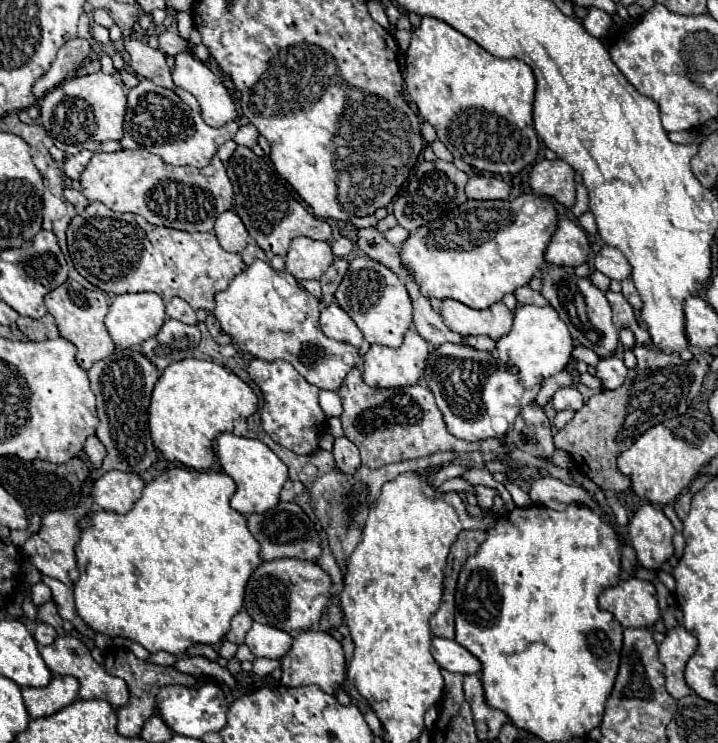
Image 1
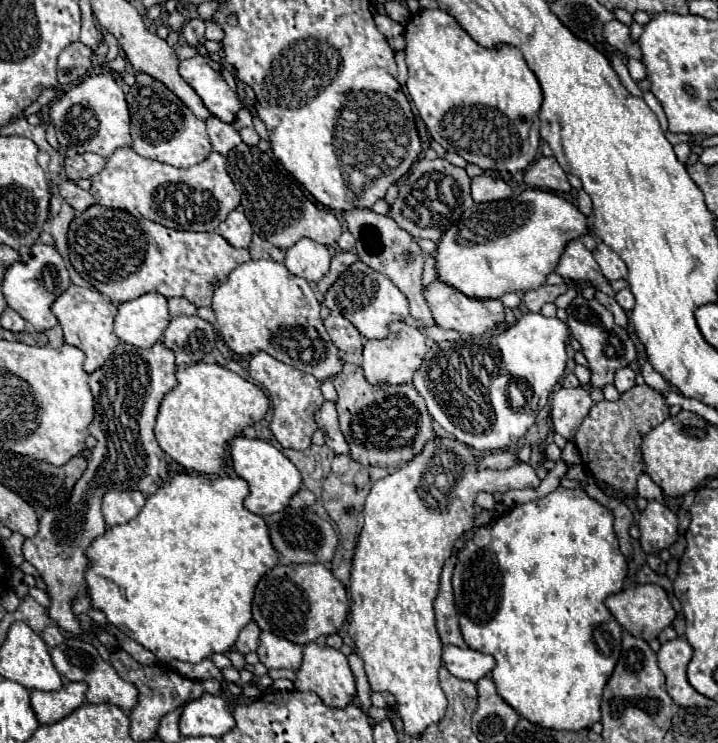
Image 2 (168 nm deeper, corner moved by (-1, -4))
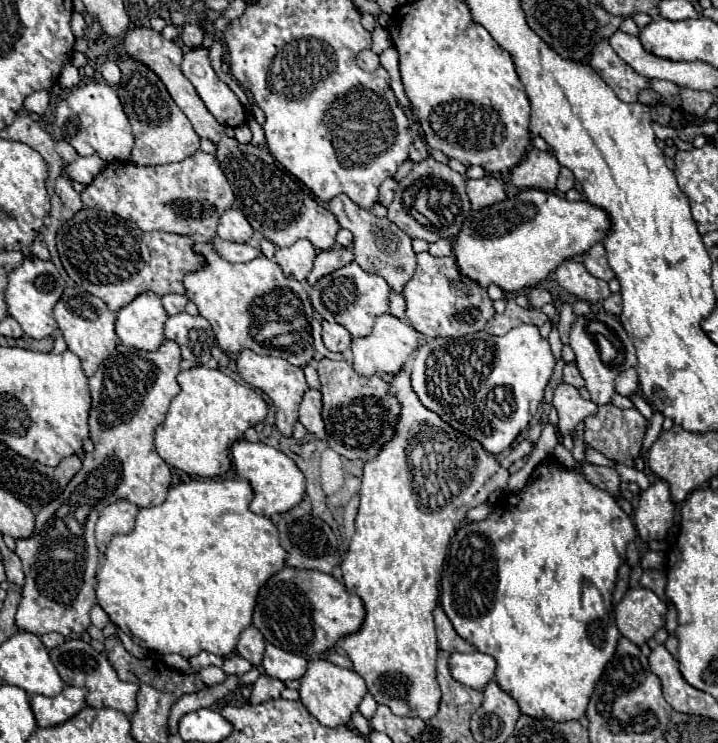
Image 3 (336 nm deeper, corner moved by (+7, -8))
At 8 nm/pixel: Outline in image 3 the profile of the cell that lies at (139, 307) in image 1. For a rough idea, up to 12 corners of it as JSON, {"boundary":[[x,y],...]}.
{"boundary":[[147,291],[117,311],[123,345],[155,351],[167,313]]}

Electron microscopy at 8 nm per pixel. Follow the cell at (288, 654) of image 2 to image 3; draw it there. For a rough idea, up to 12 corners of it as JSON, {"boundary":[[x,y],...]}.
{"boundary":[[267,643],[261,667],[279,681],[303,677],[307,661]]}

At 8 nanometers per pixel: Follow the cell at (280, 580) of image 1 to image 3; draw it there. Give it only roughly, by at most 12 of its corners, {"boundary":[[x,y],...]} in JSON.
{"boundary":[[283,567],[261,587],[253,625],[317,659],[365,609],[335,577]]}

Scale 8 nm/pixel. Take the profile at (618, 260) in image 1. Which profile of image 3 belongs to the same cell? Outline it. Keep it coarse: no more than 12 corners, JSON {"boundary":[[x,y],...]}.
{"boundary":[[595,243],[581,261],[597,279],[611,281],[605,247]]}

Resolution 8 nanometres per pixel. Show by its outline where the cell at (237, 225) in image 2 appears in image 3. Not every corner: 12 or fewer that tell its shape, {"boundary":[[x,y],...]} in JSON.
{"boundary":[[237,209],[219,219],[217,235],[225,241],[245,243],[253,229]]}

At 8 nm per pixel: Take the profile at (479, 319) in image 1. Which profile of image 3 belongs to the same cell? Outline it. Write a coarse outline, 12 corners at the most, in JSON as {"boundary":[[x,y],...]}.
{"boundary":[[419,253],[407,319],[427,337],[483,331],[487,289]]}

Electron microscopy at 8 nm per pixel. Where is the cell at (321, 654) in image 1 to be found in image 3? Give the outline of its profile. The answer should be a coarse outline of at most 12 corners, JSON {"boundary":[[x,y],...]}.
{"boundary":[[311,659],[301,703],[321,725],[347,725],[367,693],[355,671]]}

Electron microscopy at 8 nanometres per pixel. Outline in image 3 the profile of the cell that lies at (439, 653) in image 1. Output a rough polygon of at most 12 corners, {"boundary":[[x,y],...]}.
{"boundary":[[453,653],[449,671],[455,681],[483,689],[493,679],[491,655]]}

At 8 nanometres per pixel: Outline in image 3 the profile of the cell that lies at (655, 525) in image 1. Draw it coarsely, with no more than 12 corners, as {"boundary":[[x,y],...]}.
{"boundary":[[665,481],[639,495],[635,527],[643,541],[661,539],[675,507]]}

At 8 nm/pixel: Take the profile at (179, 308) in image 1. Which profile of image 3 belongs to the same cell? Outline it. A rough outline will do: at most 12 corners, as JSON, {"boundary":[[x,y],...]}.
{"boundary":[[171,293],[161,297],[167,315],[185,311],[189,299]]}

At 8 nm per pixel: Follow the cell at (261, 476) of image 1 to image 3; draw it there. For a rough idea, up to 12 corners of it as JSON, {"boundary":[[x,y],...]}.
{"boundary":[[239,439],[237,475],[253,487],[253,513],[285,513],[305,477],[281,451]]}

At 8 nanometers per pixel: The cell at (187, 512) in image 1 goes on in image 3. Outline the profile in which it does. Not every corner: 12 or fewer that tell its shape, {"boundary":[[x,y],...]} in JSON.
{"boundary":[[242,478],[113,535],[97,603],[133,643],[227,657],[285,565]]}

